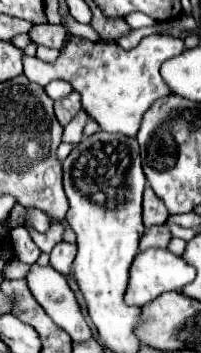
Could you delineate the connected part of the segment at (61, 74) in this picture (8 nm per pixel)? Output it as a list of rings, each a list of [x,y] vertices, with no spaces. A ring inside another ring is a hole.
[[[153,34],[139,42],[131,50],[123,50],[115,42],[89,42],[85,38],[69,38],[55,62],[43,62],[37,56],[23,58],[25,76],[33,83],[45,87],[59,78],[67,80],[79,94],[83,110],[107,132],[135,136],[141,118],[147,108],[169,92],[169,86],[163,82],[159,68],[165,60],[181,54],[185,50],[183,40],[167,34]]]

